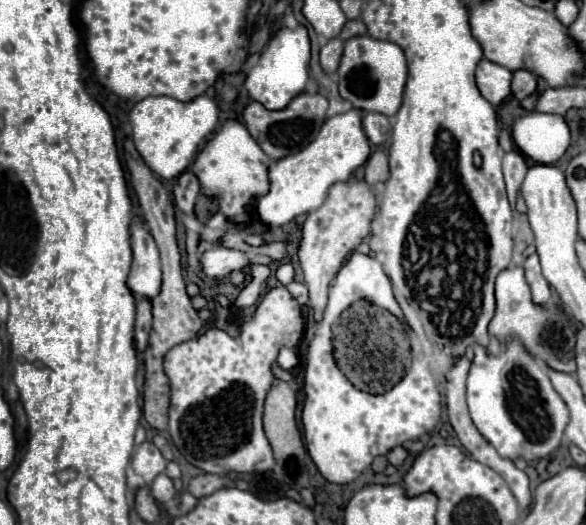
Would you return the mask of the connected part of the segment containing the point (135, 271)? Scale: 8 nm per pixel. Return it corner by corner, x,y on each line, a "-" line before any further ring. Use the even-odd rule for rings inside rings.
132,224
132,270
128,276
128,288
132,294
142,296
146,300
152,300
158,296
158,290
162,286
162,268
160,268
160,256
158,246
154,238
138,224

